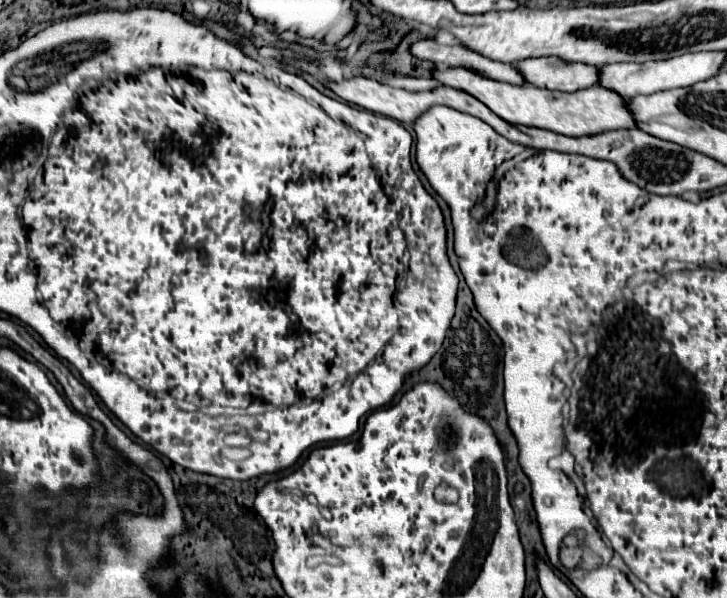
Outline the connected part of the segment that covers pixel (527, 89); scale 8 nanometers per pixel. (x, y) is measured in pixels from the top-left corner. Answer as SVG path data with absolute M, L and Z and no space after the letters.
M448 68L448 70L432 70L432 78L438 80L442 86L450 86L456 90L462 90L466 94L472 94L480 102L484 102L494 114L502 116L506 122L516 126L534 126L544 128L552 132L562 132L566 136L590 136L600 134L608 130L620 130L620 128L634 128L634 118L626 108L626 102L612 90L590 86L584 90L576 90L572 94L568 92L550 92L542 88L534 88L530 84L514 86L498 80L484 78L480 74L474 74L466 68Z

